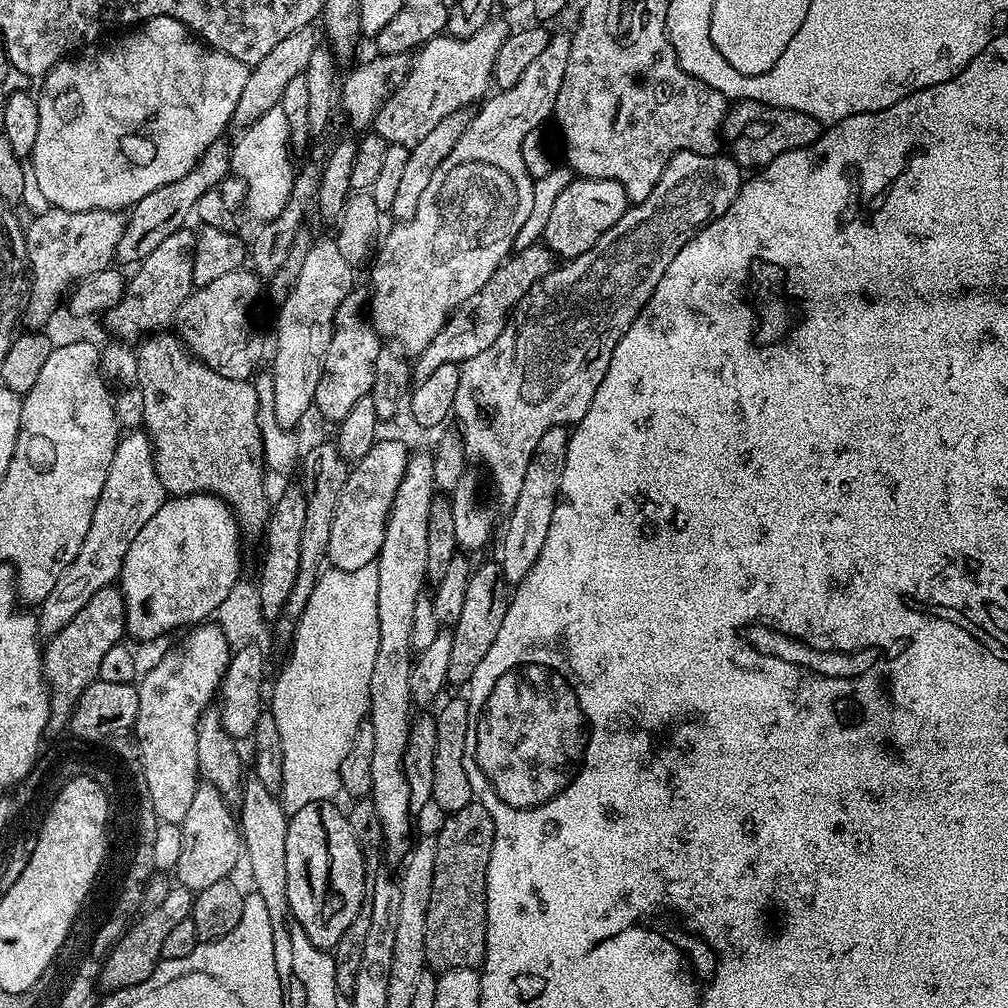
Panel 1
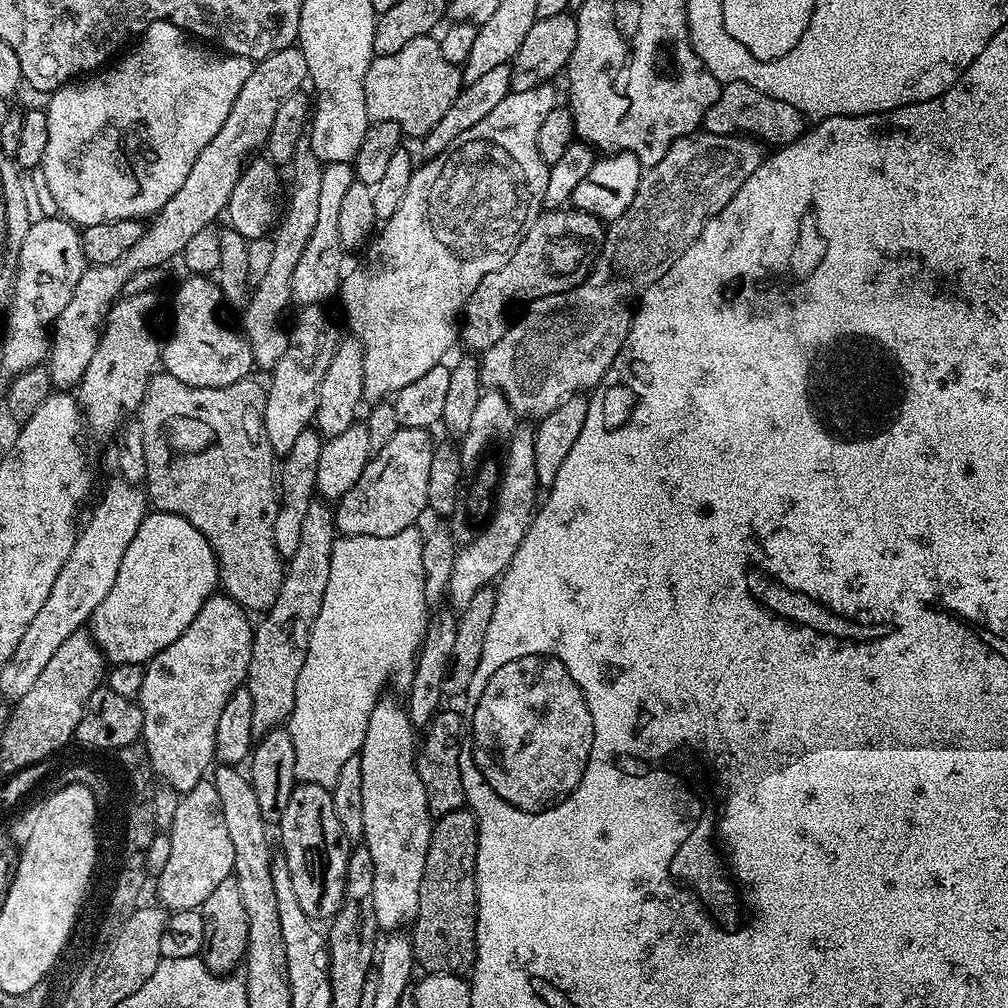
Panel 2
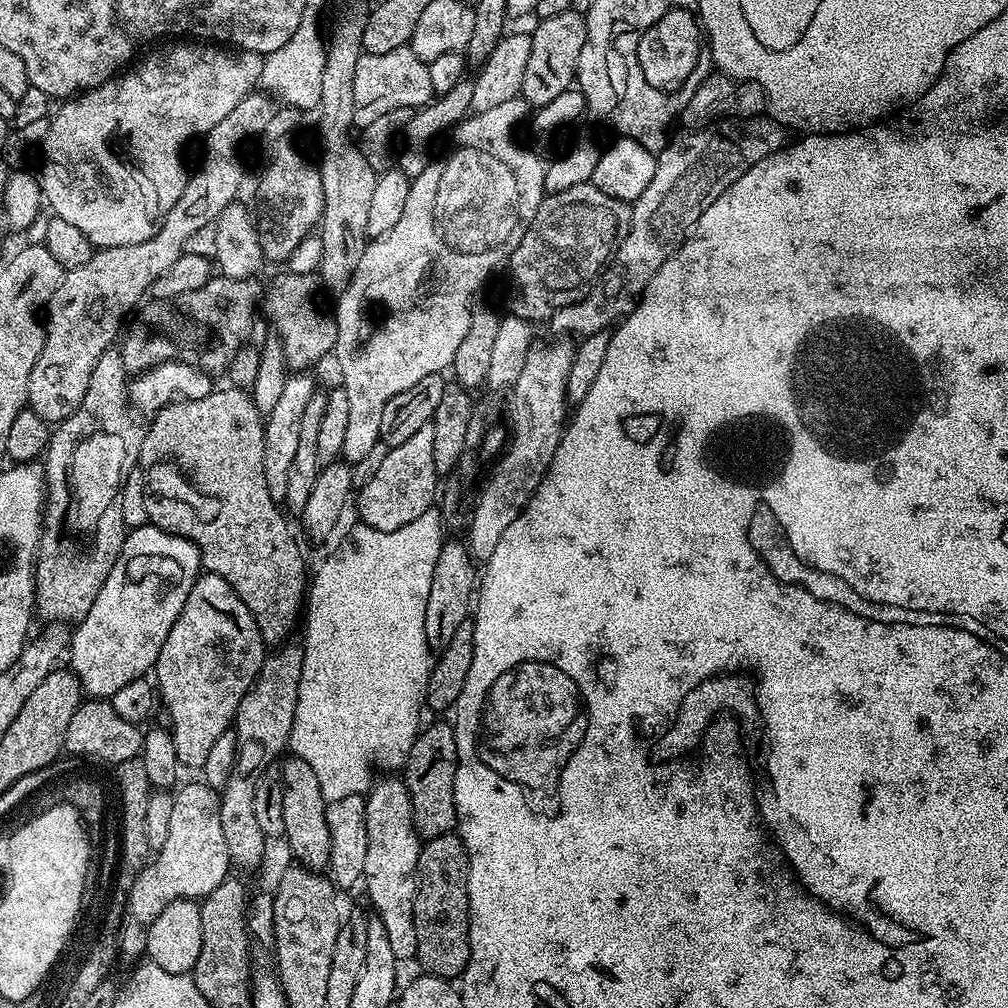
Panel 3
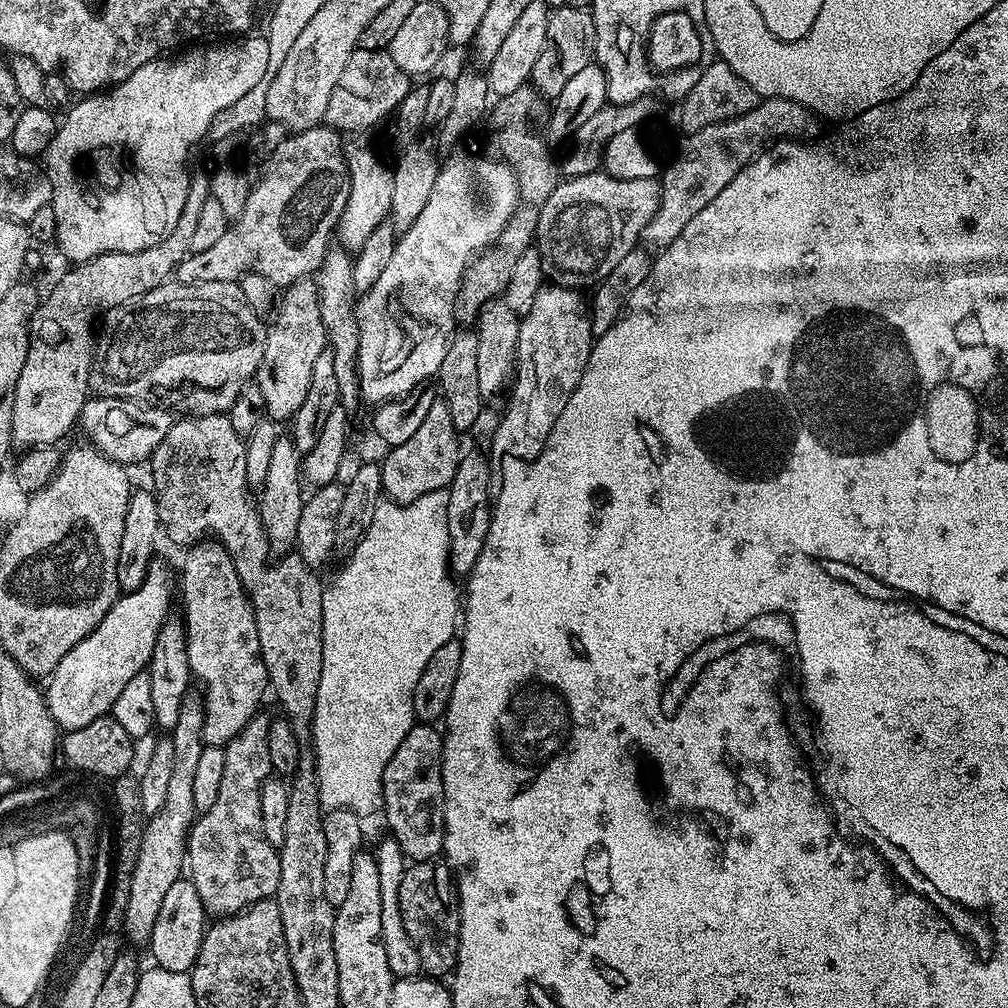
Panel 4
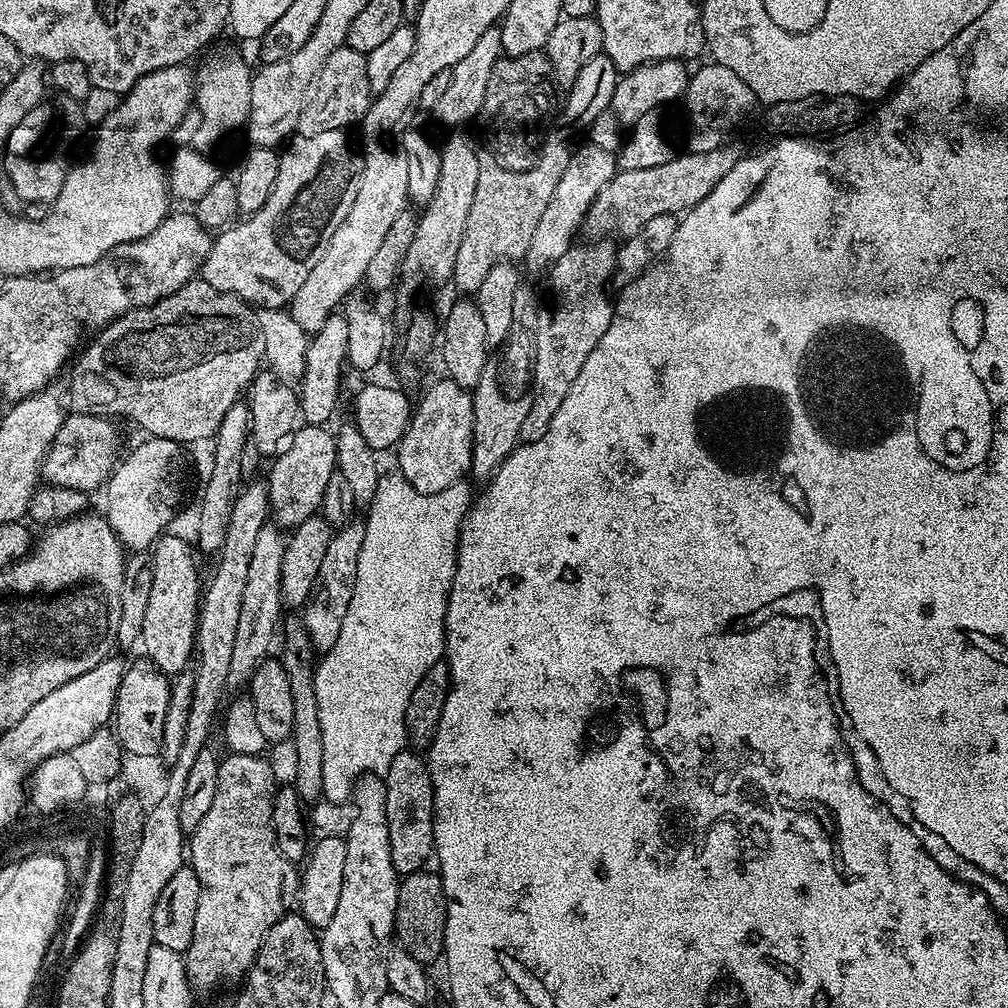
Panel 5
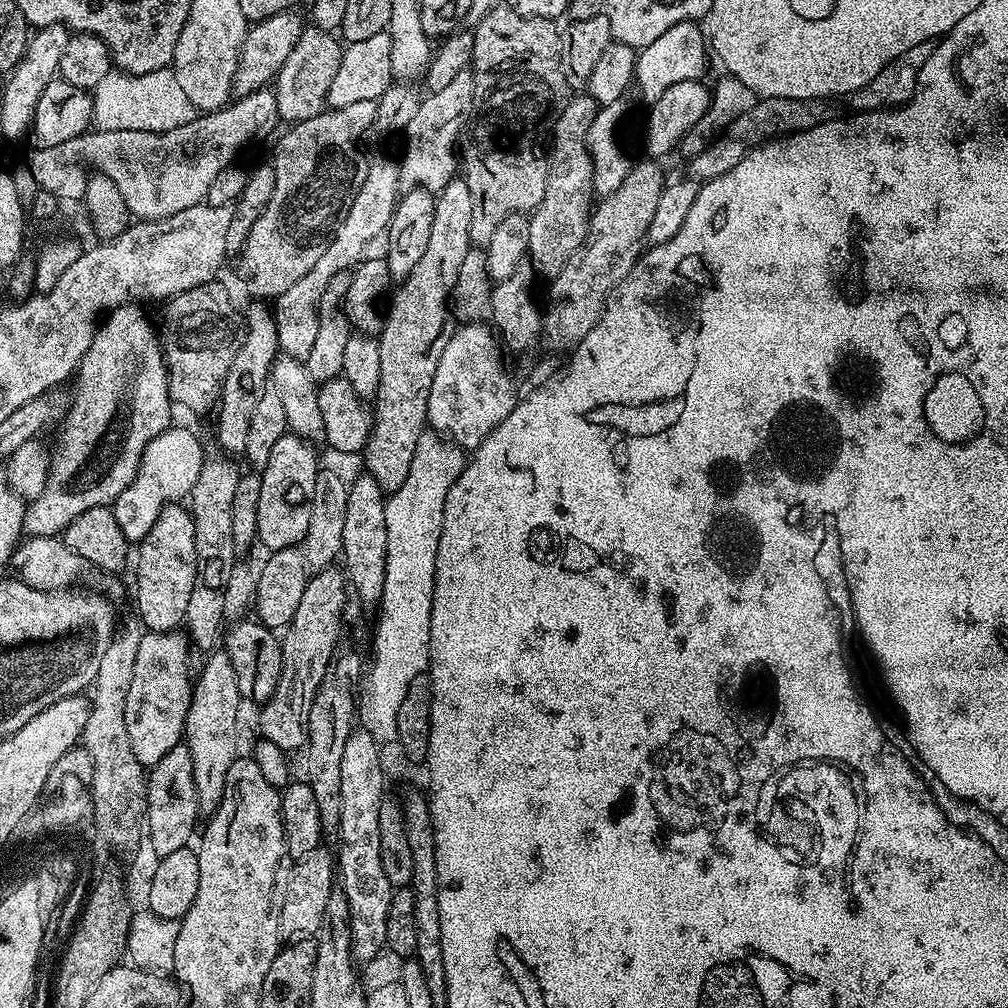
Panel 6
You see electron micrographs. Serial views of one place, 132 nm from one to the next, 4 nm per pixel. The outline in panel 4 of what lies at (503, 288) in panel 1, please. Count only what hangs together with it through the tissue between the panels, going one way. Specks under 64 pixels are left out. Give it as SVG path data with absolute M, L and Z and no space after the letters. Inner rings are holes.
M601 170L585 176L574 176L556 185L536 213L534 250L540 255L540 269L551 283L561 288L591 289L641 243L646 226L660 205L660 186L650 178L614 178Z

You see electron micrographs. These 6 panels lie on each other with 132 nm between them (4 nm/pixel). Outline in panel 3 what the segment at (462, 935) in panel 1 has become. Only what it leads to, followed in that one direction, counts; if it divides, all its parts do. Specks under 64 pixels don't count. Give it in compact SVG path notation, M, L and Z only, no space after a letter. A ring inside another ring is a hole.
M451 831L440 837L423 841L416 867L416 897L414 898L414 930L418 934L418 950L415 959L425 973L445 978L463 977L470 958L468 937L468 851L462 838Z

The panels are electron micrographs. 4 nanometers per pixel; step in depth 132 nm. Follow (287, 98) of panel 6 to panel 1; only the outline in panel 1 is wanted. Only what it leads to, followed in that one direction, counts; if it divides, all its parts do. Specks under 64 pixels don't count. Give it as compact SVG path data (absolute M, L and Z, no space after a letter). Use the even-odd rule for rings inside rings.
M493 18L486 22L486 26L482 26L482 30L478 30L478 34L470 34L470 38L441 34L426 42L411 57L408 75L403 82L393 88L384 105L377 110L374 131L386 138L389 144L401 144L410 149L422 142L422 138L426 138L426 134L430 134L430 130L434 130L434 126L438 126L438 122L442 122L442 118L446 118L448 114L472 108L477 102L483 101L490 92L488 84L490 88L493 83L492 71L498 50L502 50L502 42L506 42L509 31L510 25L506 21Z

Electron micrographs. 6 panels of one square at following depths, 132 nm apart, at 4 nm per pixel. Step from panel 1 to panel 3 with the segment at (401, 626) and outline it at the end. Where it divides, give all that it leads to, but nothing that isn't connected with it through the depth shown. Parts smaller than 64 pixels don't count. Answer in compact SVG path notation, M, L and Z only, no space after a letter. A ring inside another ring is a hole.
M403 779L373 783L364 801L366 806L366 866L363 887L368 887L371 911L380 917L390 938L397 961L412 960L418 950L418 934L414 930L414 898L416 867L422 839L412 820L411 794Z

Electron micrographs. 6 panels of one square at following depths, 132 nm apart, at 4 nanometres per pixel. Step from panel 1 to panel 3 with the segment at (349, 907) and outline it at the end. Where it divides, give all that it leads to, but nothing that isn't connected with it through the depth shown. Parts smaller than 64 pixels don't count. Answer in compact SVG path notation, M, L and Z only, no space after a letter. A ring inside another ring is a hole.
M288 758L285 764L279 765L282 774L282 822L284 823L283 839L288 840L288 848L297 856L299 863L305 868L313 870L324 870L328 868L330 862L330 826L326 826L326 801L322 798L322 786L318 786L318 778L314 774L314 769L295 758Z

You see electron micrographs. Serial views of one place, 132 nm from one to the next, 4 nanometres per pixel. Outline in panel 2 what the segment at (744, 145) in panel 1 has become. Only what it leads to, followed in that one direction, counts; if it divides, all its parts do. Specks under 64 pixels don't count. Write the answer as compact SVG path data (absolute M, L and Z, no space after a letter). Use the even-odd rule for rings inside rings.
M739 80L721 87L718 102L714 102L714 106L710 106L710 110L706 110L702 128L703 131L714 134L726 134L727 136L743 134L768 146L783 146L804 135L806 117L803 112L790 106L790 102L770 98L770 94L762 94L762 90L755 88L751 82Z

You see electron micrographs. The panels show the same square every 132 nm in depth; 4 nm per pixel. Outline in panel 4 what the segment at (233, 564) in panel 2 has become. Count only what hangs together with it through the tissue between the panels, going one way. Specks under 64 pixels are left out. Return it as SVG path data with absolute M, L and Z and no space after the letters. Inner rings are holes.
M192 414L189 420L177 419L172 425L172 429L166 434L166 438L162 438L159 446L152 451L150 457L150 465L152 464L152 484L151 487L156 493L156 505L158 506L158 518L160 519L160 527L165 537L169 536L176 544L184 544L183 546L191 546L200 543L205 538L215 538L218 543L227 550L230 558L234 562L234 570L238 570L238 578L242 582L245 592L248 593L248 599L252 601L252 613L256 619L258 626L258 646L262 654L262 662L266 666L266 674L270 685L271 695L276 695L278 703L284 707L283 715L286 717L288 725L294 730L294 734L298 738L298 742L302 746L308 746L312 743L312 719L314 718L314 706L316 705L316 695L318 694L318 678L322 674L322 598L324 597L325 585L320 584L320 580L315 571L308 567L306 562L302 562L299 554L284 554L279 557L277 564L271 564L268 561L268 552L270 553L270 545L268 543L268 535L260 521L260 509L257 501L248 491L250 485L246 478L246 440L239 437L231 426L229 417L224 414L214 416L202 416Z

